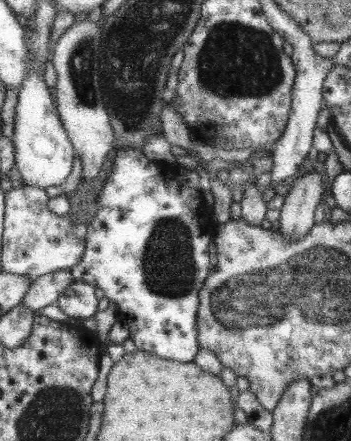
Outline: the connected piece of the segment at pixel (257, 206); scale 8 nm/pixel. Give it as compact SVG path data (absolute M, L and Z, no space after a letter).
M252 182L244 186L240 202L232 202L229 208L229 220L243 220L252 226L259 226L264 220L266 203L261 198L259 188Z

